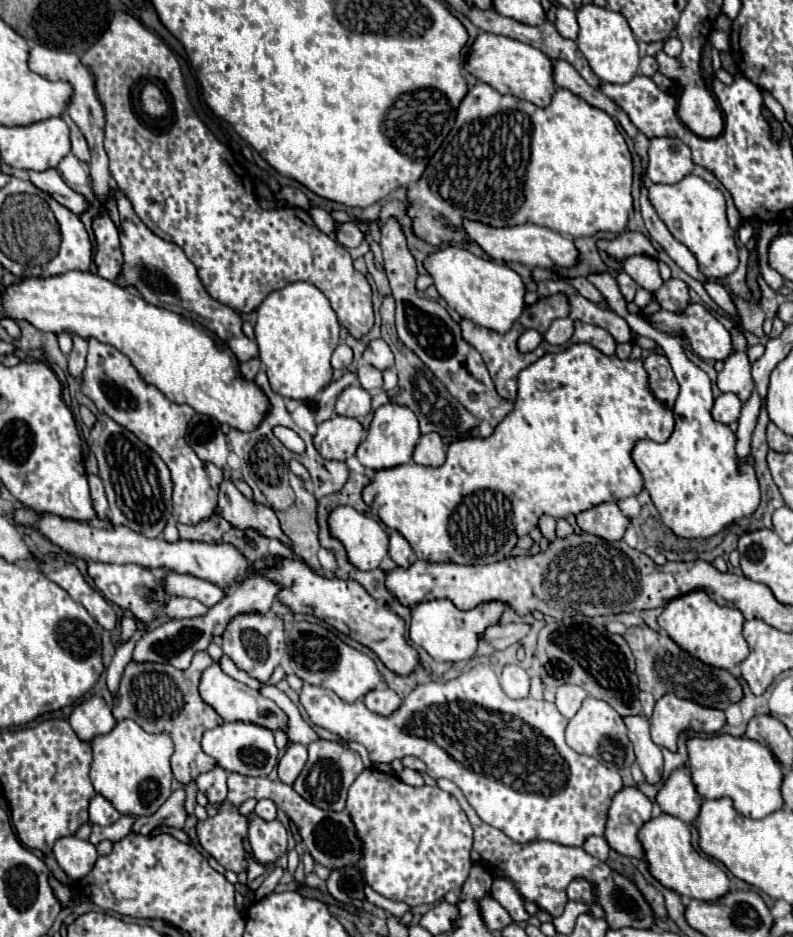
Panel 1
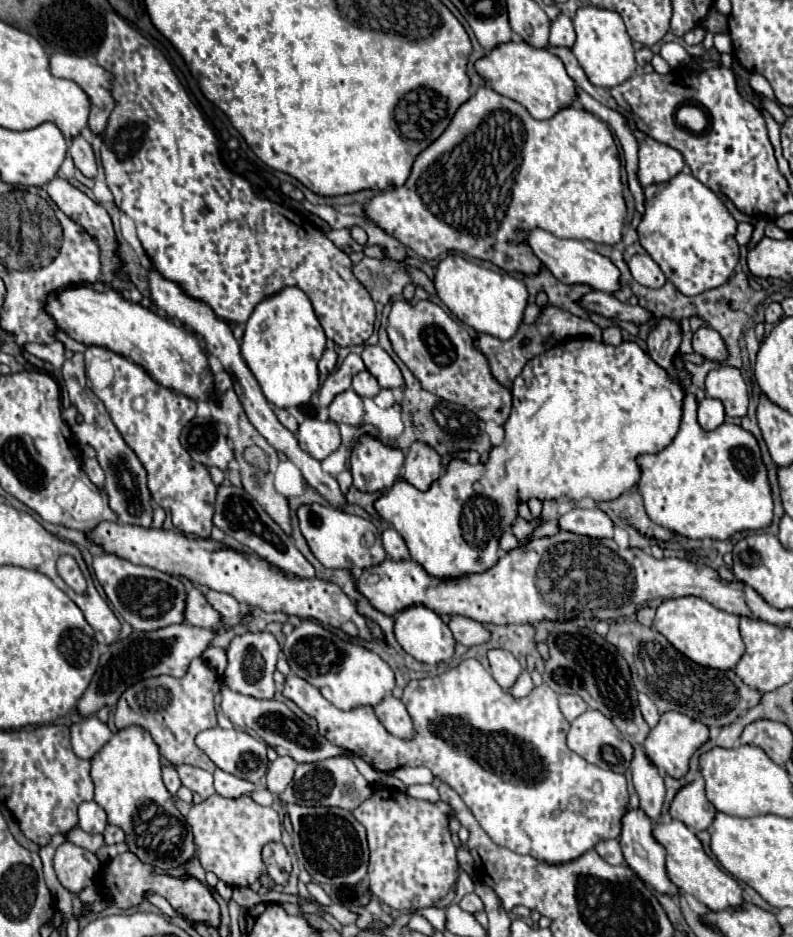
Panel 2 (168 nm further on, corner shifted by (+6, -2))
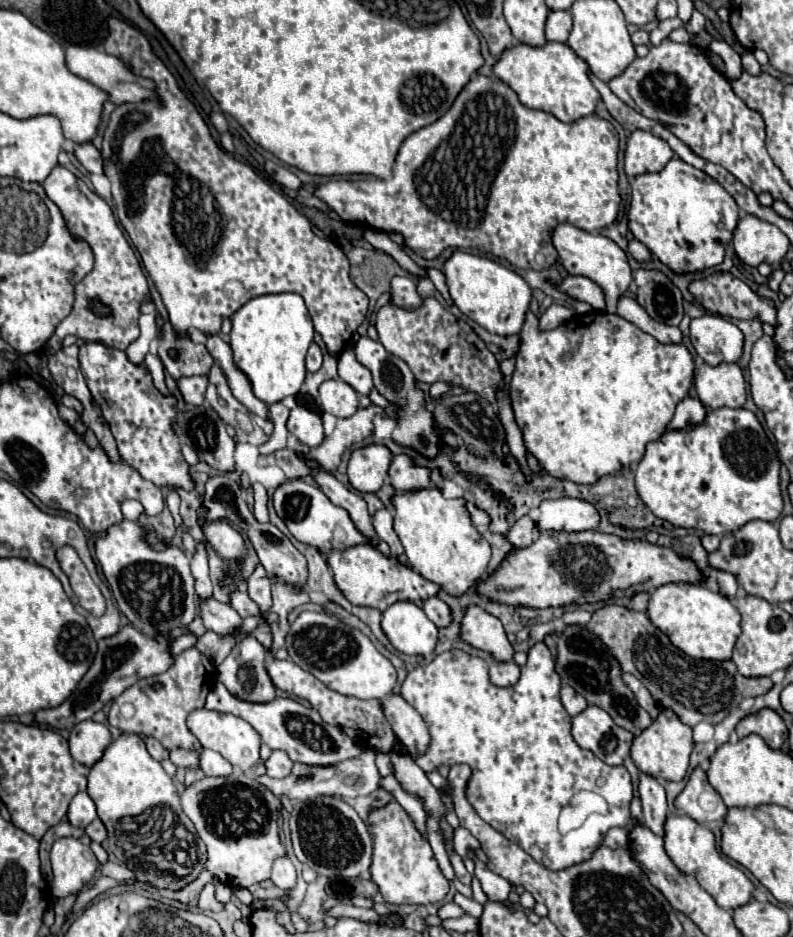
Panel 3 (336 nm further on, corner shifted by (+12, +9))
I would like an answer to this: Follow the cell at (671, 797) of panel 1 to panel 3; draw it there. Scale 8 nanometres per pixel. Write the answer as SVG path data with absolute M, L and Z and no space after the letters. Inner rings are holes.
M696 768L682 794L676 798L676 808L700 824L724 820L728 808L720 794L706 780L706 772Z

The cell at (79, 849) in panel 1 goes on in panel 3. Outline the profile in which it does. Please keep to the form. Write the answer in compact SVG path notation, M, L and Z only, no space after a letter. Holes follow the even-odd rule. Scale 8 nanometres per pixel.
M60 838L52 846L52 892L58 898L78 894L86 884L92 882L98 860L90 846L76 838Z

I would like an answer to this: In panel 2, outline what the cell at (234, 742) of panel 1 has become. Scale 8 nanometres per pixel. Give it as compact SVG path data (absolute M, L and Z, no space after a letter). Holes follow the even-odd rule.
M212 727L206 729L202 733L198 733L196 737L196 745L210 757L210 761L214 761L216 767L220 767L226 773L232 773L240 779L258 783L258 779L262 779L266 775L266 767L268 767L268 757L266 757L266 745L258 739L254 739L252 735L244 733L244 731L226 731L220 727Z

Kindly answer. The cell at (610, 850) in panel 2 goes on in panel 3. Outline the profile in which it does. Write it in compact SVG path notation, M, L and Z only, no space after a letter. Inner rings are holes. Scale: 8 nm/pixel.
M612 828L606 838L604 838L604 846L608 848L626 848L630 844L630 828Z

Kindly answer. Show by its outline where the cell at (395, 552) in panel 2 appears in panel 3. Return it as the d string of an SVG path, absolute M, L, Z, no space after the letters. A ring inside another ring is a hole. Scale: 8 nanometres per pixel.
M386 508L378 510L378 512L372 516L372 524L374 524L376 534L380 536L380 540L384 540L384 542L390 546L390 550L394 552L394 556L402 556L402 554L404 554L404 548L402 548L400 538L396 536L396 532L394 532L394 528L392 528L392 514L390 514Z

